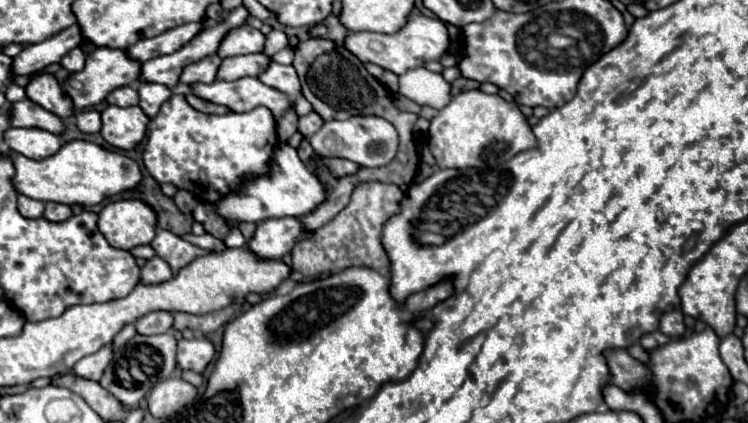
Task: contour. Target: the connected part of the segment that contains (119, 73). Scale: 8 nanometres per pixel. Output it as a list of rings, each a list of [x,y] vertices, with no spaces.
[[[97,48],[93,54],[87,56],[85,68],[81,72],[73,72],[65,80],[65,94],[71,98],[73,110],[85,110],[85,108],[101,104],[107,98],[107,94],[113,92],[113,88],[121,88],[121,86],[129,86],[137,82],[139,70],[141,70],[141,64],[131,60],[123,50]]]

